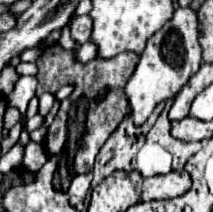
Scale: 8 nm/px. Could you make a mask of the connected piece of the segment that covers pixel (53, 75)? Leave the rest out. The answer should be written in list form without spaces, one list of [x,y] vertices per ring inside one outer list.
[[[60,45],[46,47],[44,53],[38,57],[38,61],[36,61],[36,65],[38,65],[38,75],[36,75],[38,91],[36,91],[36,95],[42,95],[46,91],[56,93],[62,85],[74,85],[76,87],[74,93],[82,93],[90,101],[90,111],[88,111],[88,119],[86,119],[86,133],[82,137],[80,149],[78,149],[76,159],[74,159],[74,171],[76,173],[88,173],[92,169],[100,147],[104,145],[108,135],[120,125],[120,121],[126,117],[128,101],[126,101],[124,87],[126,87],[130,75],[134,73],[138,59],[140,59],[138,53],[120,53],[120,55],[110,57],[110,59],[96,57],[94,61],[80,63],[76,59],[74,49],[68,51]]]

